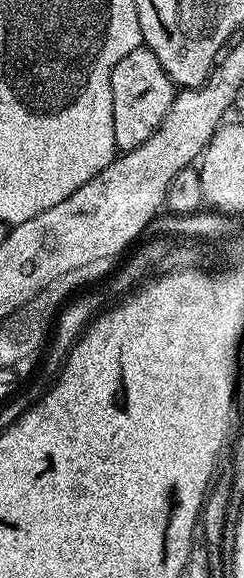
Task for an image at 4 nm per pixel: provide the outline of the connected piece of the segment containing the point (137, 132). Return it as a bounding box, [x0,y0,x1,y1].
[112,48,176,150]

